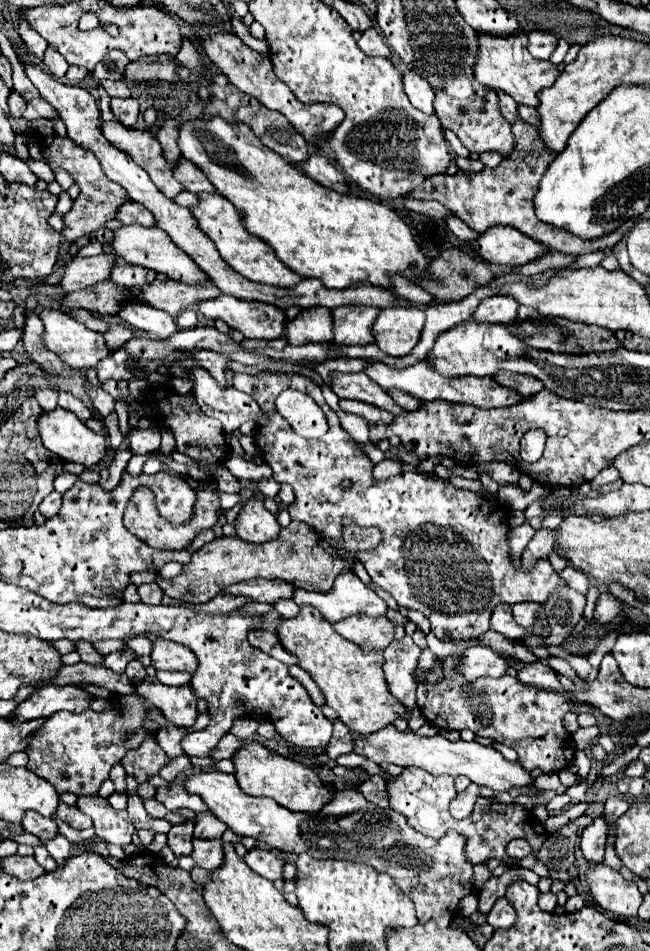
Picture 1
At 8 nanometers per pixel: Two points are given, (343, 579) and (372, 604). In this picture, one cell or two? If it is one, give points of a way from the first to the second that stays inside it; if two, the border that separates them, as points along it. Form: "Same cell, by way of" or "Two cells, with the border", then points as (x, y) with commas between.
Same cell, by way of (356, 595)

